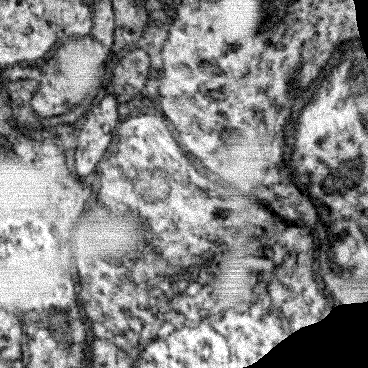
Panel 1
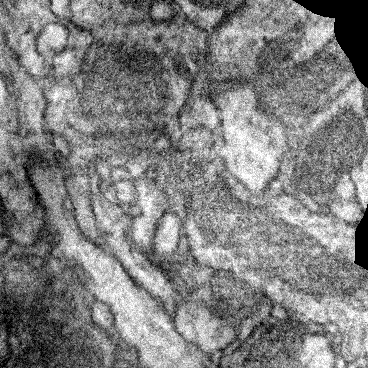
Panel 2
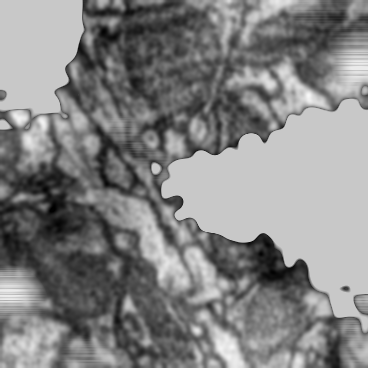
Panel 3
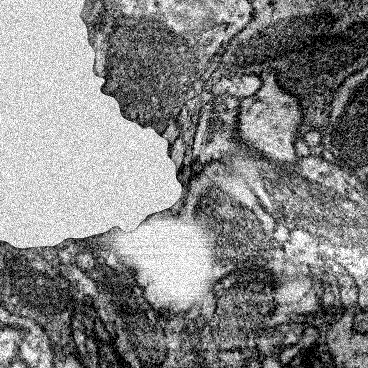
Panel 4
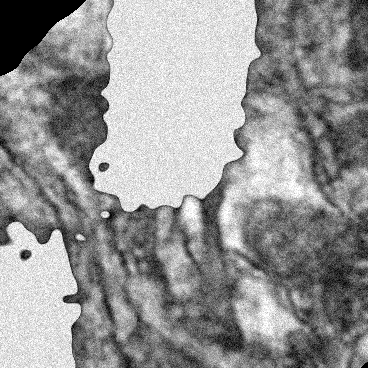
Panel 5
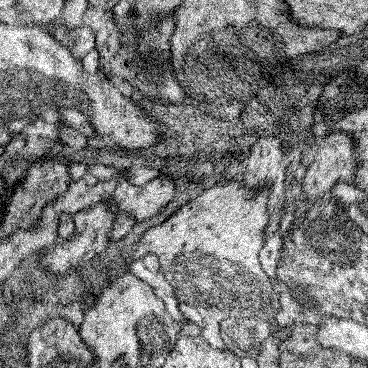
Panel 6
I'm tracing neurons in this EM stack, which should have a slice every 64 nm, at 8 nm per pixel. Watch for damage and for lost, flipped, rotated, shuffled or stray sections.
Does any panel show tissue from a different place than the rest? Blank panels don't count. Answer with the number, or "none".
1

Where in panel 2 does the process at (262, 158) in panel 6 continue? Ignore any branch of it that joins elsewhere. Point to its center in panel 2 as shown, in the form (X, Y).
(198, 111)

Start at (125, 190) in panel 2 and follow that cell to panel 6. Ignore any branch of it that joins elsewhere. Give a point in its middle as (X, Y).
(75, 119)

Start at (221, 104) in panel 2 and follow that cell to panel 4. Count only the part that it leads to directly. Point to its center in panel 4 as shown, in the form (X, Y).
(269, 115)

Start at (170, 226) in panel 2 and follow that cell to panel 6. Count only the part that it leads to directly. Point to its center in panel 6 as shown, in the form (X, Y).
(148, 201)

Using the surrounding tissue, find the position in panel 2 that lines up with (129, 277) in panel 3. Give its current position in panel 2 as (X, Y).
(110, 354)

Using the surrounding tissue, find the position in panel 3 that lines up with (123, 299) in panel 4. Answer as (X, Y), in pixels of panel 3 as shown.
(151, 313)

